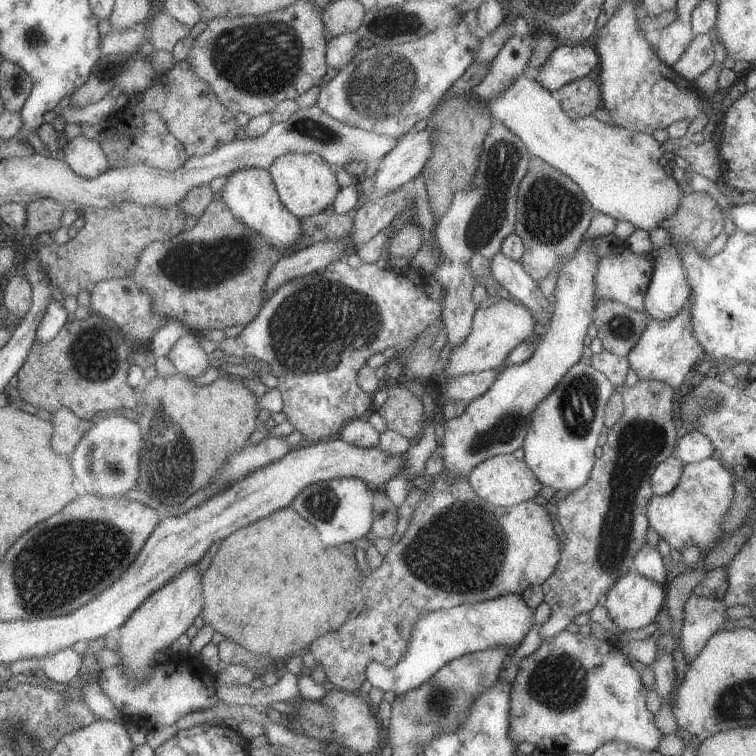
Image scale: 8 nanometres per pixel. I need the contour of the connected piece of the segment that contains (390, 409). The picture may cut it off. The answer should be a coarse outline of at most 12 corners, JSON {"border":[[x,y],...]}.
{"border":[[401,382],[379,407],[386,428],[417,439],[425,424],[421,398]]}

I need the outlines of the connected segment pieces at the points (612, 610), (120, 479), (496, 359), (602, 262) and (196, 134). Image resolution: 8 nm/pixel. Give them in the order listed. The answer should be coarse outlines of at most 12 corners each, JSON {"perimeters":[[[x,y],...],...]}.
{"perimeters":[[[633,569],[603,603],[612,628],[629,632],[654,622],[665,587]],[[101,414],[68,461],[87,492],[137,488],[139,425]],[[516,300],[472,316],[439,381],[500,370],[536,322]],[[625,242],[598,260],[594,298],[644,310],[652,259]],[[183,59],[144,109],[184,146],[210,153],[236,138],[233,112]]]}

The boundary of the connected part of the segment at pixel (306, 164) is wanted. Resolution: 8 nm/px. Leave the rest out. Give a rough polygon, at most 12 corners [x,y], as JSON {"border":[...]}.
{"border":[[285,153],[267,171],[298,219],[325,210],[340,189],[315,153]]}

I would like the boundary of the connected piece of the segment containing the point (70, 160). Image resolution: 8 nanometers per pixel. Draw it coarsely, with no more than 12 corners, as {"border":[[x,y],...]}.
{"border":[[67,139],[65,161],[81,178],[110,168],[96,140]]}

